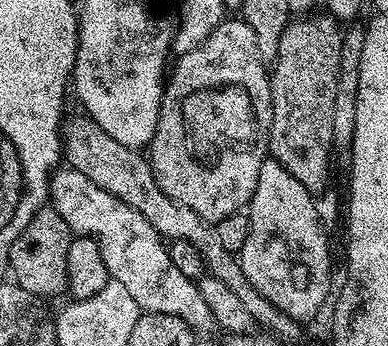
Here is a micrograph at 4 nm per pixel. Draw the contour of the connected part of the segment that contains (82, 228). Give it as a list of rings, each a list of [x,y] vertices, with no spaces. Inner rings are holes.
[[[56,167],[49,177],[50,203],[65,218],[72,233],[94,236],[98,240],[108,277],[121,282],[125,290],[133,294],[140,309],[180,316],[192,330],[200,330],[207,323],[210,325],[212,315],[198,283],[194,279],[191,281],[171,261],[164,237],[147,221],[145,214],[93,182],[86,171],[63,167]]]

